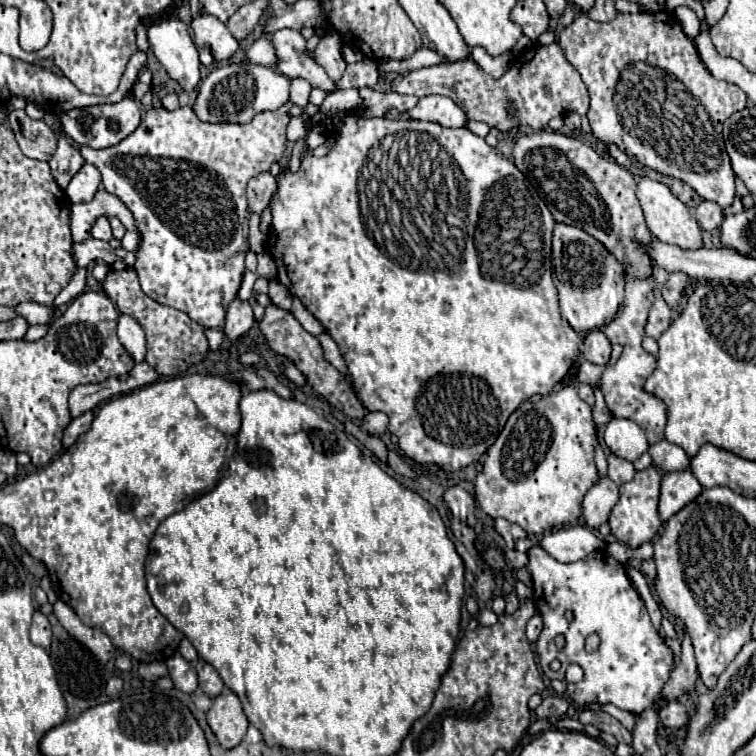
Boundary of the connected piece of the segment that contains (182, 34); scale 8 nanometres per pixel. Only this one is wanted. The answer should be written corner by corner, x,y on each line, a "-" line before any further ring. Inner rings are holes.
166,15
150,23
146,37
152,53
168,75
176,79
186,93
194,91
200,83
200,61
188,25
174,15

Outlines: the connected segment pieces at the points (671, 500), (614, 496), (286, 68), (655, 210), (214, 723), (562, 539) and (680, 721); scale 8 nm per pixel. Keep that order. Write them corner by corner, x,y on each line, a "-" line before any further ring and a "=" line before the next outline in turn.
676,471
666,473
662,477
662,491
660,491
660,517
666,523
674,513
686,507
702,493
698,479
692,471
=
600,479
598,485
594,485
582,503
582,515
586,519
586,523
594,529
598,529
600,525
604,525
610,517
612,507
618,503
620,499
620,491
618,485
612,479
=
280,29
272,35
272,43
278,55
276,69
290,79
302,77
312,87
318,87
326,93
336,91
336,83
326,75
326,71
306,55
306,39
296,29
=
642,177
640,183
638,183
638,199
640,199
642,211
644,211
646,225
656,239
660,239
664,243
678,245
680,249
700,249
700,247
704,247
702,245
702,231
700,231
698,221
694,219
692,211
678,197
674,197
672,191
666,185
652,181
648,177
=
232,691
214,697
206,717
222,747
236,747
248,729
248,719
242,711
242,703
=
582,525
550,531
544,535
540,545
560,563
574,563
594,551
606,549
604,539
=
668,701
664,707
658,709
658,717
668,729
682,729
688,723
686,707
680,701

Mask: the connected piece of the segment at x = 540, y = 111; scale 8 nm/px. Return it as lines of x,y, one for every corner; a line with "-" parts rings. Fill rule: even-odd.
558,41
552,45
534,45
526,53
520,55
518,61
502,75
500,79
492,79
482,69
478,69
472,61
470,63
440,63
434,67
410,71
406,75
398,75
390,83
392,91
406,93
406,95
446,95
458,107
464,109
468,119
484,121
490,127
500,131
510,131
518,125
530,125
532,129
544,129
552,117
564,117
570,111
578,115
586,115
588,111
588,89
580,77
580,73
564,59
564,49
-
508,101
516,107
516,117
510,119
506,115

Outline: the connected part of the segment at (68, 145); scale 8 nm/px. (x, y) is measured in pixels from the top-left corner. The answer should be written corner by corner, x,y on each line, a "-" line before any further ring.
60,131
58,133
58,149
50,159
52,177
58,183
58,187
66,187
70,183
70,179
80,171
82,165
84,165
84,159
78,153
74,141
64,131

